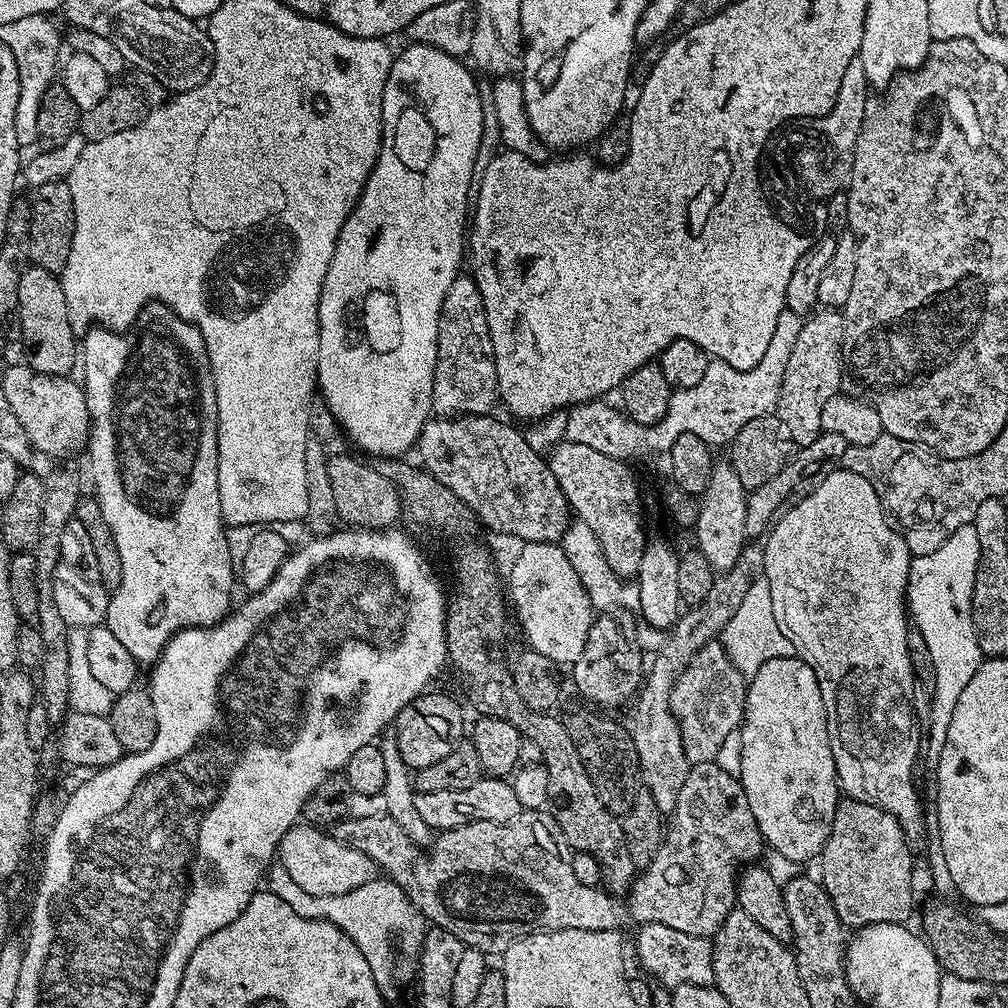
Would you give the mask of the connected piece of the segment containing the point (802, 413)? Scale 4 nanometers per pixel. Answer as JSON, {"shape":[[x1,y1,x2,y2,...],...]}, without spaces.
{"shape":[[813,311,804,320,802,330,798,330,798,342,794,342,786,374,782,374,780,397,775,410,775,415,786,422,786,430,790,430,790,438,797,446,819,438,822,431,822,409,826,402,830,402,830,398,841,391,843,346,844,318,839,311]]}

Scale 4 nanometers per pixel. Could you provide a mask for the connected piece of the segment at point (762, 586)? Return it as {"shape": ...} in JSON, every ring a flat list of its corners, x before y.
{"shape":[[755,580,746,590,746,598,738,605,738,610,730,622,726,622,724,631,718,637,719,643,724,645,730,662,742,673,745,678,750,678,770,662,770,658,782,658,793,655,792,643,778,630,778,622,774,619,774,602,770,602,770,586,767,580]]}

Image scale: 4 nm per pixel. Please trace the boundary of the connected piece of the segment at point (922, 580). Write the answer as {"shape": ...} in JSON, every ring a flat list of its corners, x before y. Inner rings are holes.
{"shape":[[970,523,954,530,950,538,934,554,922,554,912,557,910,574,908,575,908,595,906,607,910,613,911,623,920,631,920,640,928,651,928,660,932,663,932,696,940,700,948,696,948,700,955,702,962,695,962,690,974,678,974,670,978,670,980,663,986,659,978,646,978,634,972,617,972,595,974,594,974,578,978,570,978,530]]}

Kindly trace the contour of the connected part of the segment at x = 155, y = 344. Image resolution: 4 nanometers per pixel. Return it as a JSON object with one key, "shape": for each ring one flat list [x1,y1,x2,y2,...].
{"shape":[[153,302,147,304,142,309,139,316,136,317,136,323,127,330,113,330,111,328,101,328,93,326,83,333,82,336,82,368,84,364,84,380,82,379,82,387,84,390,84,397,88,400,88,414,92,418,92,426,88,434,88,443,86,445,86,453,88,452,88,460,92,463,92,480,96,483,94,495,97,502,102,506,102,515,106,517,106,526,110,526,110,534,114,534,114,542,118,542,118,555,122,557,122,582,118,586,116,592,111,593,108,601,108,619,106,627,112,631,114,638,118,642,122,642,122,646,126,646,126,650,130,650,132,659,136,661,137,665,147,666,155,665,156,661,160,659,164,648,170,643,173,636,177,632,183,632,185,628,213,628,214,625,220,624,233,611,234,603,232,604,232,580,234,584,234,556,232,560,232,548,228,545,228,536,224,520,220,516,220,499,218,498,218,398,216,397,216,387,214,386,214,378,210,370,210,362,206,354,206,346,202,334,196,328,196,325,186,322,178,315,173,308,167,308,165,304]]}

